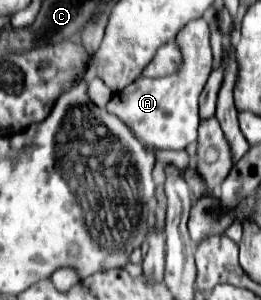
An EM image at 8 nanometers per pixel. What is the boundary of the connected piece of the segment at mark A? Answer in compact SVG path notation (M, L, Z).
M203 18L189 22L175 38L183 52L183 68L167 78L139 78L129 84L125 90L117 92L107 110L119 116L131 132L147 146L155 150L183 150L187 144L197 140L199 126L199 110L197 100L209 78L213 54L209 44L209 26Z

